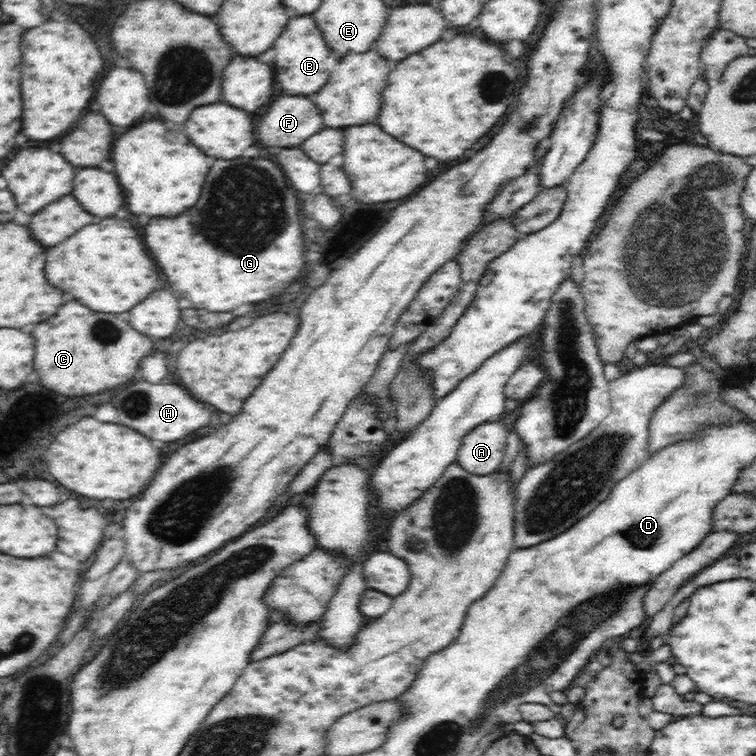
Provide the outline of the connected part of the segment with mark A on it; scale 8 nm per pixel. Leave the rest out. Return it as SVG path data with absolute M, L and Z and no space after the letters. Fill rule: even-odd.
M500 421L478 425L461 442L455 462L478 478L495 473L502 464L508 434L509 426Z

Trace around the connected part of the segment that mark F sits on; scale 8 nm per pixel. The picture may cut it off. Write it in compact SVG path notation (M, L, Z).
M280 96L258 122L258 140L264 146L292 148L324 128L322 114L306 96Z

